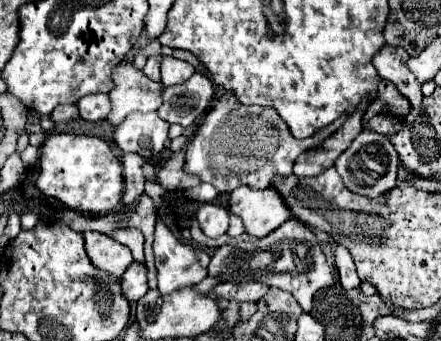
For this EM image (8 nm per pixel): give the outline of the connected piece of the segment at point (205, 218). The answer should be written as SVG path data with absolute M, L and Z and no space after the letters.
M205 203L201 205L199 213L197 213L197 221L199 221L199 227L201 231L207 235L207 237L219 237L227 231L229 227L229 211L219 207L219 205L213 205L213 203Z

